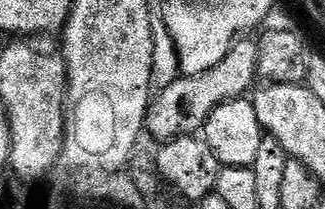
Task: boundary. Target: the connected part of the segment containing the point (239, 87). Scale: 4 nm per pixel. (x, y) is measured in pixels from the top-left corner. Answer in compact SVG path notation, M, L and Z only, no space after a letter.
M251 39L236 41L225 55L225 59L217 63L217 67L209 67L209 71L201 75L181 75L176 81L162 86L154 94L151 105L147 108L145 129L148 134L152 133L156 137L156 142L166 143L174 141L177 137L198 134L217 107L221 107L226 101L246 98L252 92L259 72L259 47L254 40L247 40Z

